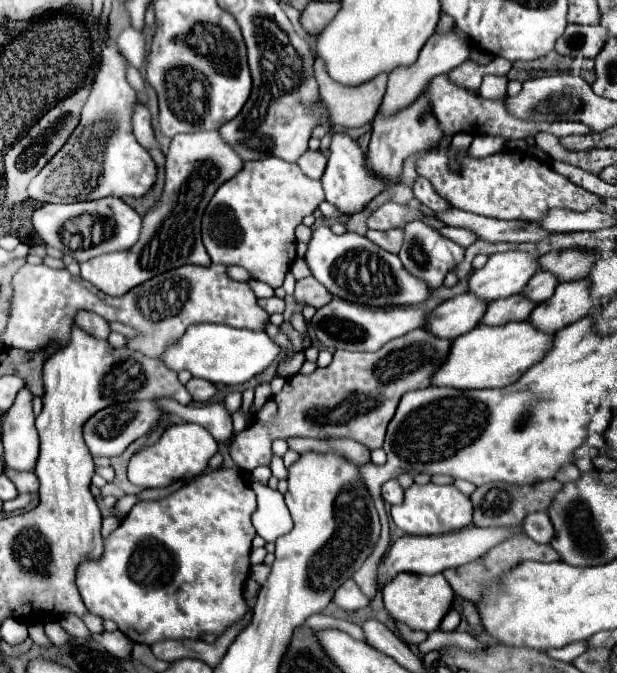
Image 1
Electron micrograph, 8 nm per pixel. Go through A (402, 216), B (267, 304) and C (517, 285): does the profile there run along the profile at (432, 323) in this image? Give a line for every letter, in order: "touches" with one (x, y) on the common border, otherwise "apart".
A: apart
B: apart
C: touches (477, 297)

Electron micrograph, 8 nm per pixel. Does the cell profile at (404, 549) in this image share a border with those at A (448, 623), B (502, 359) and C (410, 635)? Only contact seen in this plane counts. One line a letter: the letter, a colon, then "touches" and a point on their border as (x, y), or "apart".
A: apart
B: apart
C: apart

